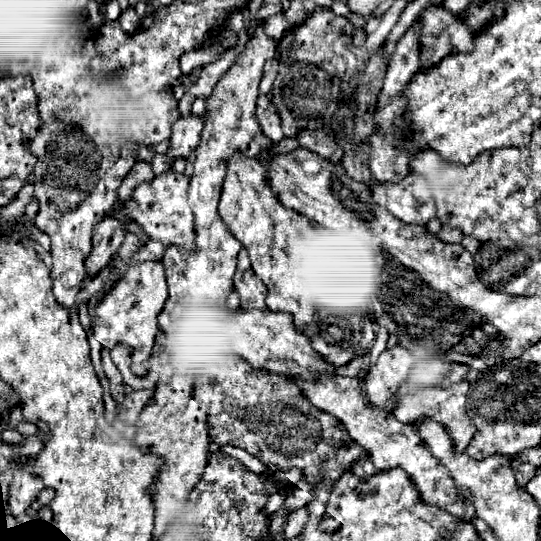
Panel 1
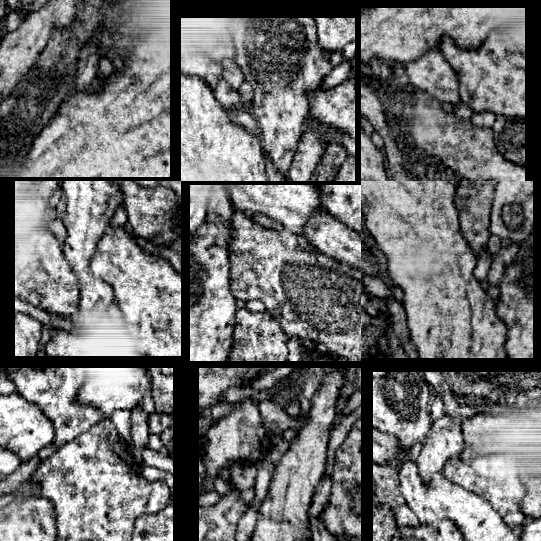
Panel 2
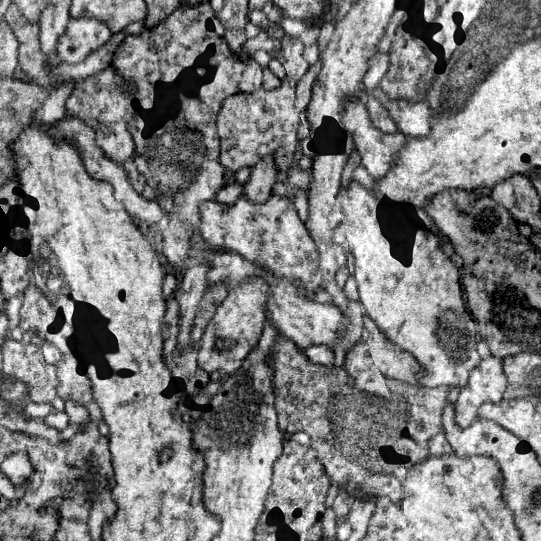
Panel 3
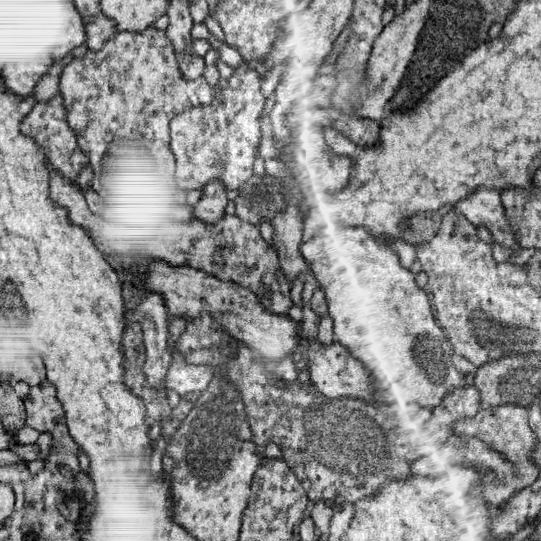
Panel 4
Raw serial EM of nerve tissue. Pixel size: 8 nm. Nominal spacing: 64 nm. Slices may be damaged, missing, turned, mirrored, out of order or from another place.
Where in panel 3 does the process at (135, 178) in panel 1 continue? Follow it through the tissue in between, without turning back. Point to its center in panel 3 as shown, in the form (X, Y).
(231, 194)

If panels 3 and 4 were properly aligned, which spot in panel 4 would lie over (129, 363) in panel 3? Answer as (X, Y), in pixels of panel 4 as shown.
(101, 387)

